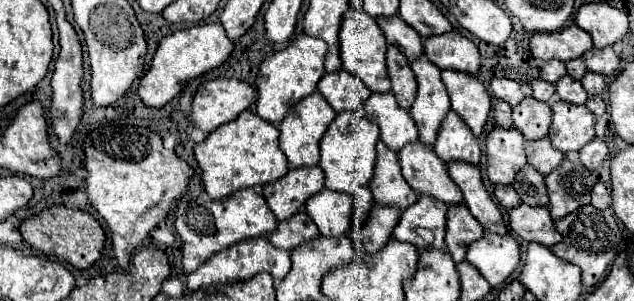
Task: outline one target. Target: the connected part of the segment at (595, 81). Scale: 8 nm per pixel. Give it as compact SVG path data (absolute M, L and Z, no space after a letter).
M587 72L581 80L583 88L587 90L589 96L595 96L595 94L601 94L603 88L605 88L605 76L601 74L595 74L595 72Z

